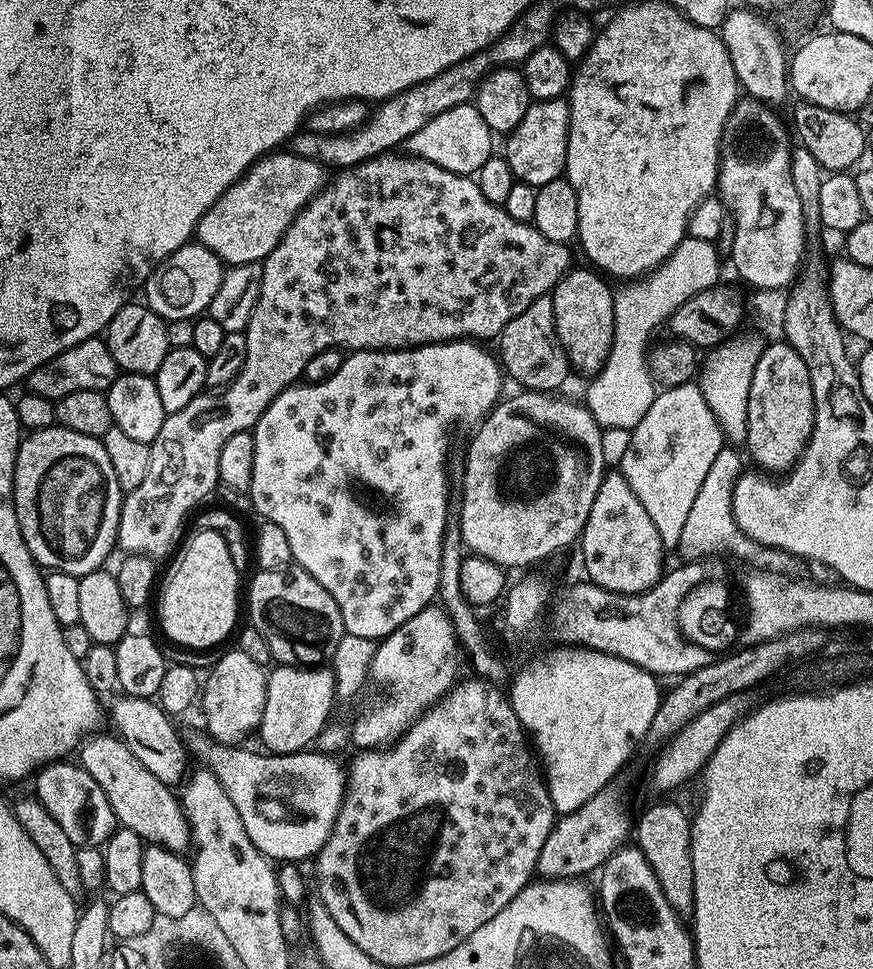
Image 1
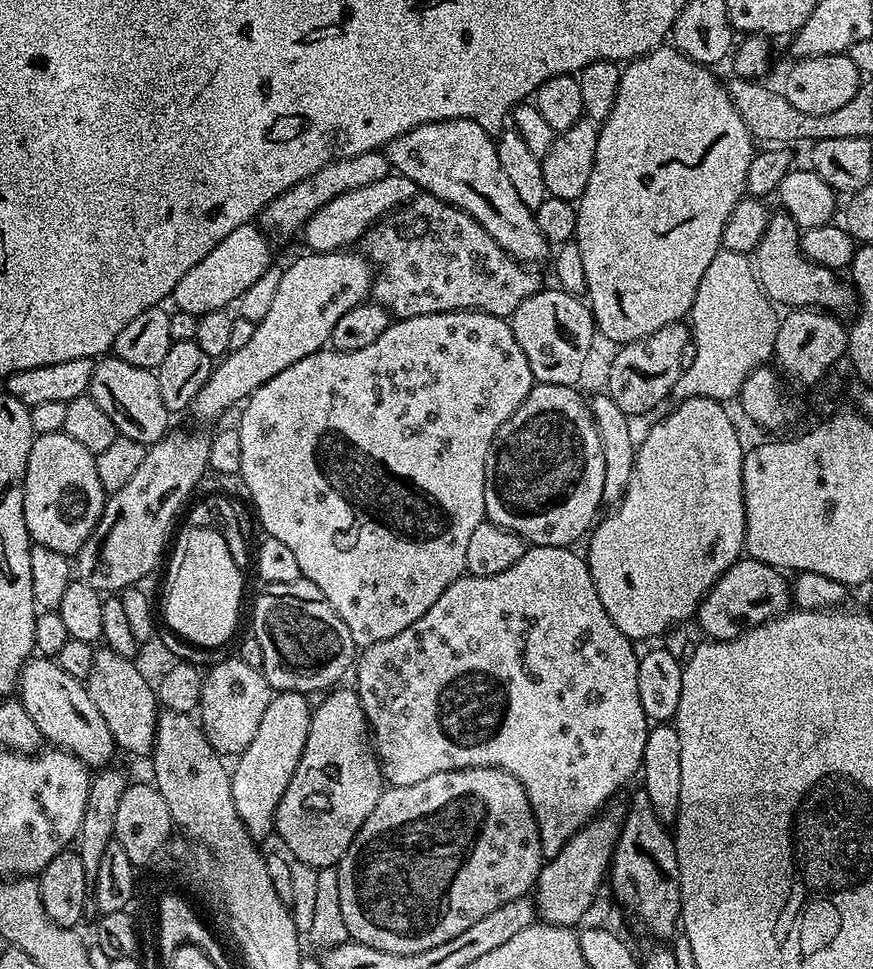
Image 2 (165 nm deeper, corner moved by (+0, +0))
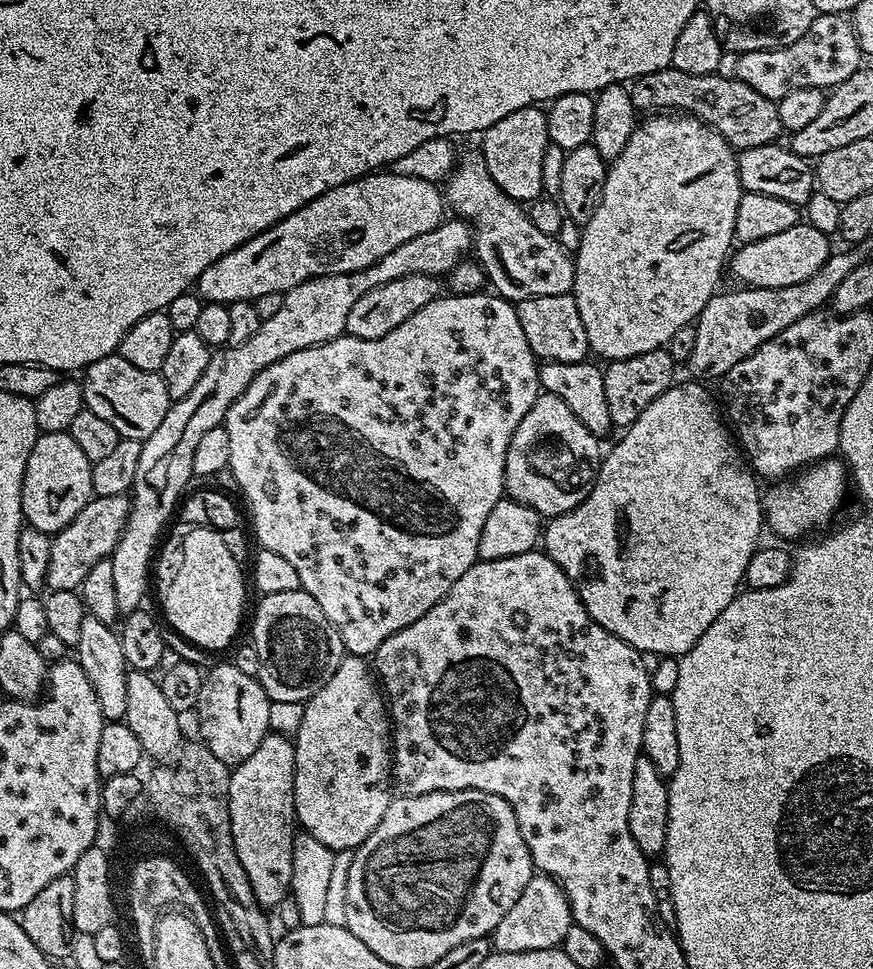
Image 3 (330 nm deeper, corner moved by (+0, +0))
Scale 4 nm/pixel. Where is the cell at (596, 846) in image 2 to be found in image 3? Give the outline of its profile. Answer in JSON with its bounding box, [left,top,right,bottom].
[490,874,573,953]

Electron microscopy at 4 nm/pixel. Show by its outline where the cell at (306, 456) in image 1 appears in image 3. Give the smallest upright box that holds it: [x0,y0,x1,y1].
[222,290,542,658]

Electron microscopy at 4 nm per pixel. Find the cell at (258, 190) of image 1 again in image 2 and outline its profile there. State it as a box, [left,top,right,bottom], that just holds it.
[258,151,390,236]

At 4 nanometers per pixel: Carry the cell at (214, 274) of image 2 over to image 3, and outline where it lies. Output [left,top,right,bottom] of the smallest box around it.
[198,170,446,305]

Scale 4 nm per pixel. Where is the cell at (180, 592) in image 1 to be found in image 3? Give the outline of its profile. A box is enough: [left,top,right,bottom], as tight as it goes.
[154,526,245,648]

